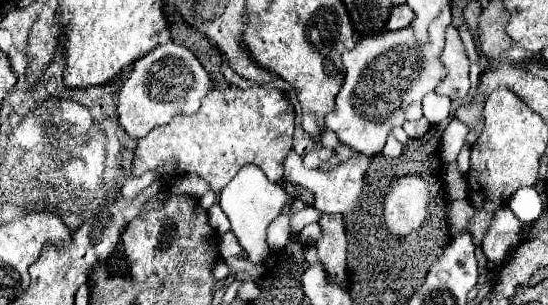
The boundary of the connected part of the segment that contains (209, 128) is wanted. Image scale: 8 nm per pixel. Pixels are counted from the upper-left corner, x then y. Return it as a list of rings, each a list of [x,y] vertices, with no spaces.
[[[230,86],[230,88],[226,88],[226,90],[210,90],[210,94],[206,94],[206,98],[202,100],[202,106],[200,106],[200,110],[198,110],[196,114],[176,116],[176,118],[172,118],[168,124],[154,128],[148,136],[144,136],[144,138],[138,140],[138,148],[136,148],[134,164],[132,164],[132,174],[134,174],[134,176],[140,176],[140,174],[144,174],[146,170],[158,168],[158,166],[164,164],[166,160],[176,158],[180,170],[182,170],[182,166],[184,166],[184,170],[186,170],[188,174],[196,174],[196,176],[204,178],[204,180],[212,186],[214,192],[220,192],[220,190],[236,176],[236,172],[238,172],[244,164],[256,164],[258,168],[262,168],[262,172],[268,176],[270,182],[282,182],[282,174],[284,174],[284,166],[282,166],[282,164],[284,164],[284,158],[286,158],[288,150],[292,148],[292,132],[294,132],[294,108],[292,108],[292,104],[282,96],[280,90],[276,90],[276,88],[262,88],[262,86],[252,86],[252,88],[246,88],[246,90],[240,90],[240,88],[234,88],[234,86]]]

